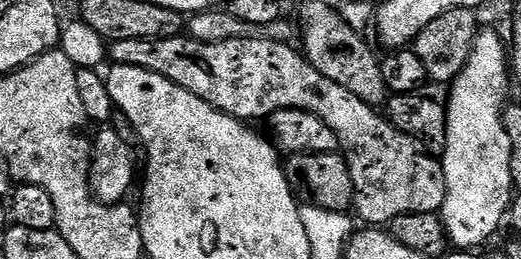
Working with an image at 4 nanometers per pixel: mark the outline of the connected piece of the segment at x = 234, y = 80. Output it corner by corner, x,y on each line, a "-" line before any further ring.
180,35
178,37
170,37
169,39
121,39
114,42
109,49
109,57
114,64
132,65
133,67
141,67
145,71
153,71
160,73
165,79
169,79
177,87
181,87
185,91
189,91
193,95
197,95
205,103
209,103
215,109
219,109
222,113
229,114
230,117
236,117
244,123
254,122
254,117
270,118
271,114
276,113
278,109
304,109
320,117
325,123
329,123
329,127
333,127
333,131
337,135
341,152
347,158
347,166
353,175
353,187
355,188
355,204
354,212
359,212
358,220
366,223
371,227
387,227
390,226
393,219
397,219
401,215
413,215
414,213
439,213
445,203
445,195
447,188
445,187
445,171
443,170
442,160
438,156
432,155
423,148
423,145
409,135
405,135
405,131
401,131
391,122
376,106
365,103
361,99
357,99
357,95
353,95
353,91
349,91
346,87
341,87
341,83
333,83
333,79
325,79
325,75
321,75
321,71
317,71
317,67
313,67
307,62
306,57
298,48
295,49
291,45
286,45
283,41
274,41
271,37
255,37
256,35
248,35
246,37
238,37
237,39
225,39
225,43
201,43
200,41
191,40
190,36

